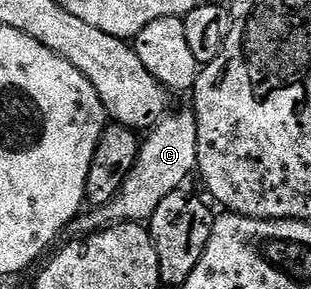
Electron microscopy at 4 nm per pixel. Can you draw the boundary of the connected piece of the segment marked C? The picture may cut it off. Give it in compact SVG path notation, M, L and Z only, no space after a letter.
M173 114L161 119L148 131L149 139L140 143L137 152L137 163L129 174L129 179L121 187L121 193L104 209L92 211L89 218L89 230L96 232L118 222L140 222L153 217L153 213L177 190L186 184L185 177L197 170L197 115Z

